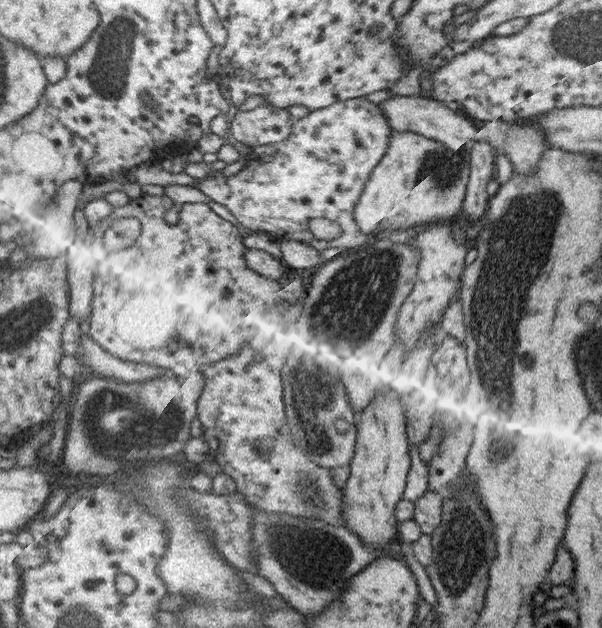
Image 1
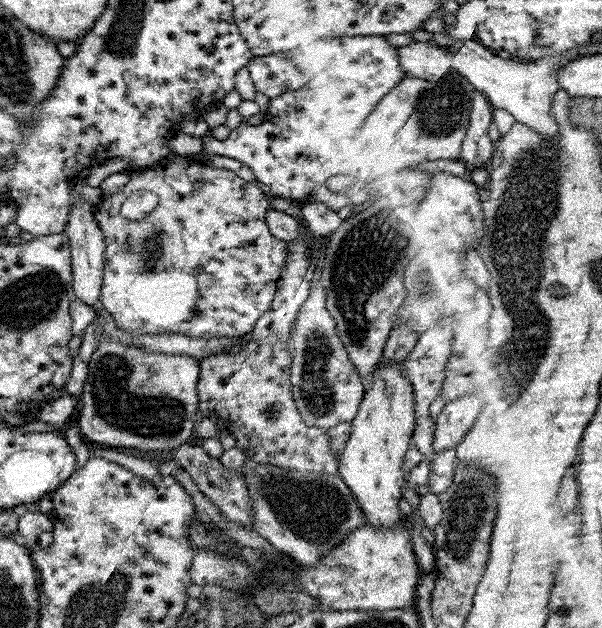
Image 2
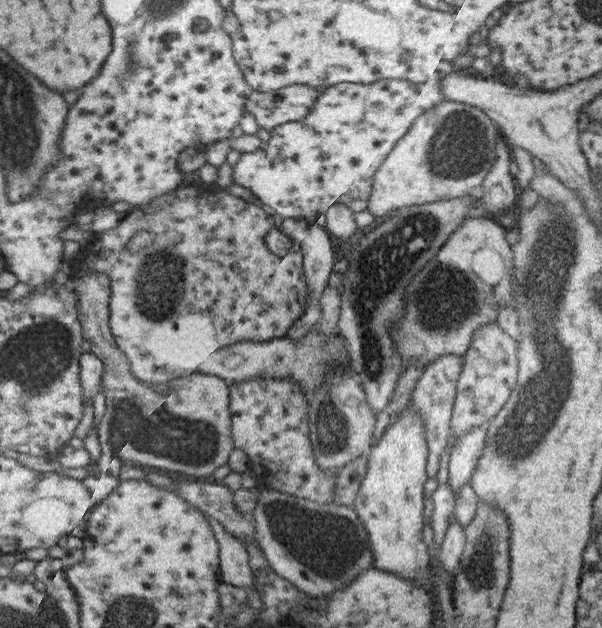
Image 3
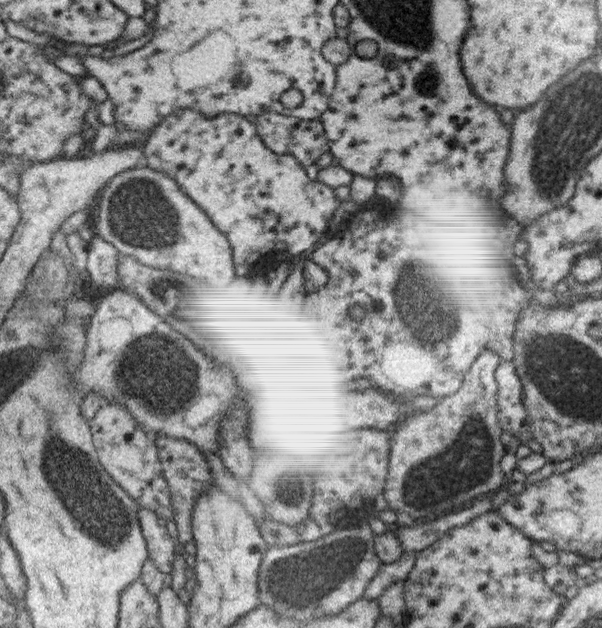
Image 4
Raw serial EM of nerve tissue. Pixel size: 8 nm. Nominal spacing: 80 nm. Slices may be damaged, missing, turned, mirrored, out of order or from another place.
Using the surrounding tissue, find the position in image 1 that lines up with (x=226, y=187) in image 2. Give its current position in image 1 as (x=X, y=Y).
(x=198, y=218)

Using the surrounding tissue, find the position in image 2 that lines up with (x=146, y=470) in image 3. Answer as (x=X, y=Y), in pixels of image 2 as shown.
(x=111, y=447)

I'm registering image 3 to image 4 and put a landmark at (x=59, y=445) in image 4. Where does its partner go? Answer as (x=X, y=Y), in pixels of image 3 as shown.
(x=549, y=374)

